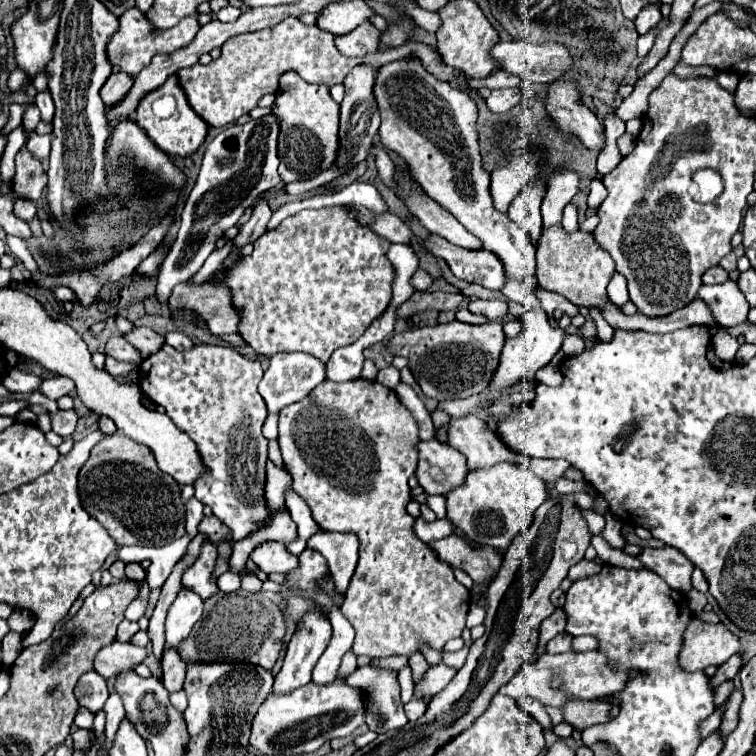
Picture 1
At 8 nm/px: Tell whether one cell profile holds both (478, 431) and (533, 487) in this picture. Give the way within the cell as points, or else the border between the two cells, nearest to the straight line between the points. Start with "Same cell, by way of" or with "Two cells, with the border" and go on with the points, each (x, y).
Two cells, with the border (469, 470), (482, 469), (505, 461), (515, 462), (516, 464), (519, 464), (520, 466), (529, 469)

